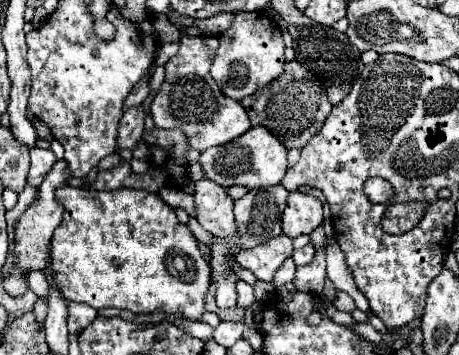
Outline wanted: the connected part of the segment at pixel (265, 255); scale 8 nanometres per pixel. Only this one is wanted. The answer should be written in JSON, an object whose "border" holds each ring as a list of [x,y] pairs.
{"border":[[[280,234],[274,240],[268,240],[266,244],[258,244],[256,248],[242,250],[238,262],[242,264],[242,268],[250,270],[258,280],[272,284],[276,270],[290,254],[292,254],[292,240]]]}

